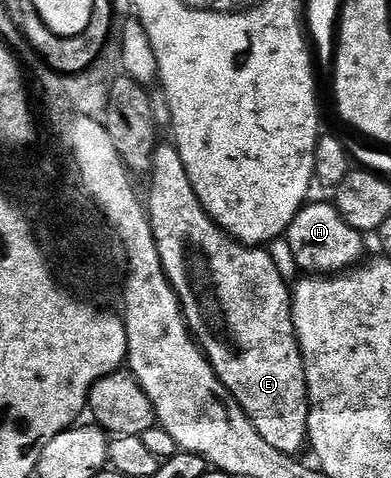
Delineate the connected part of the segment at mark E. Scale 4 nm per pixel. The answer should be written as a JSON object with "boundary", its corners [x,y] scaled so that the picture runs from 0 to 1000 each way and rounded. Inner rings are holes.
{"boundary":[[[629,515],[619,527],[596,527],[596,536],[606,536],[606,544],[596,544],[596,561],[586,561],[586,544],[575,544],[575,536],[565,536],[565,552],[555,552],[555,603],[565,603],[565,628],[575,628],[575,644],[586,644],[581,669],[596,669],[596,695],[606,695],[606,711],[616,711],[616,728],[627,728],[627,736],[616,736],[616,753],[552,753],[545,768],[573,818],[645,883],[650,906],[668,912],[683,933],[731,954],[757,956],[760,944],[783,935],[790,908],[780,759],[770,755],[770,728],[749,690],[742,596],[729,596],[706,548],[678,527],[685,525],[668,515]]]}

